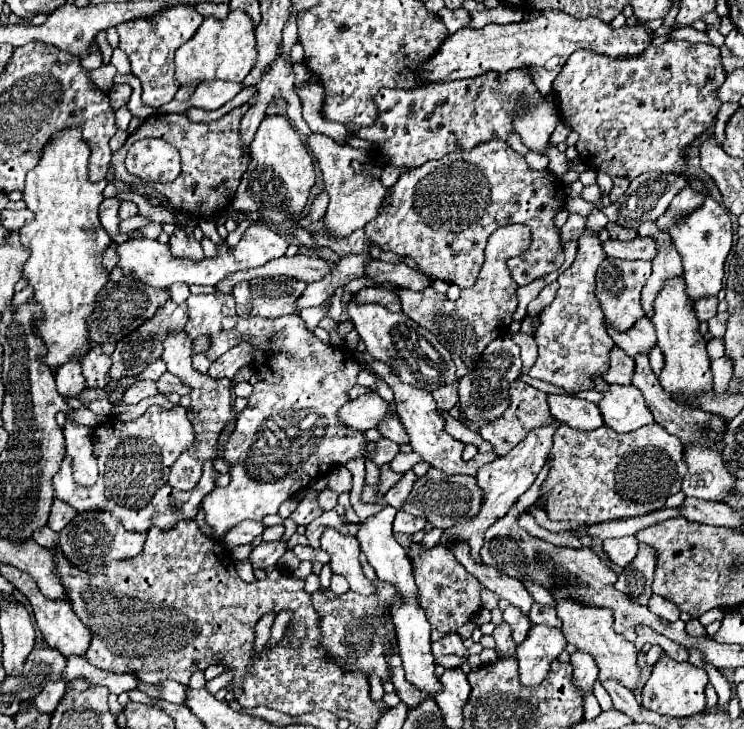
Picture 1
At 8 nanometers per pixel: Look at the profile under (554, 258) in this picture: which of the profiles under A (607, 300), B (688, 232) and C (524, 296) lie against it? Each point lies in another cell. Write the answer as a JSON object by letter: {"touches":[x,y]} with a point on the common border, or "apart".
{"A":"apart","B":"apart","C":{"touches":[531,282]}}

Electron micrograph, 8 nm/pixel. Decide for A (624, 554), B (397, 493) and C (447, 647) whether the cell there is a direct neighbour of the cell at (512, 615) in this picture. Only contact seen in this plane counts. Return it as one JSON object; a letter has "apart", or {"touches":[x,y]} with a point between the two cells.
{"A":"apart","B":"apart","C":"apart"}

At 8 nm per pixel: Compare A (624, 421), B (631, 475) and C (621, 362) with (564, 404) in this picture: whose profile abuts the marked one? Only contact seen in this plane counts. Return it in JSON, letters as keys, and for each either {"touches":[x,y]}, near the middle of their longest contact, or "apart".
{"A":{"touches":[600,413]},"B":{"touches":[579,429]},"C":"apart"}

